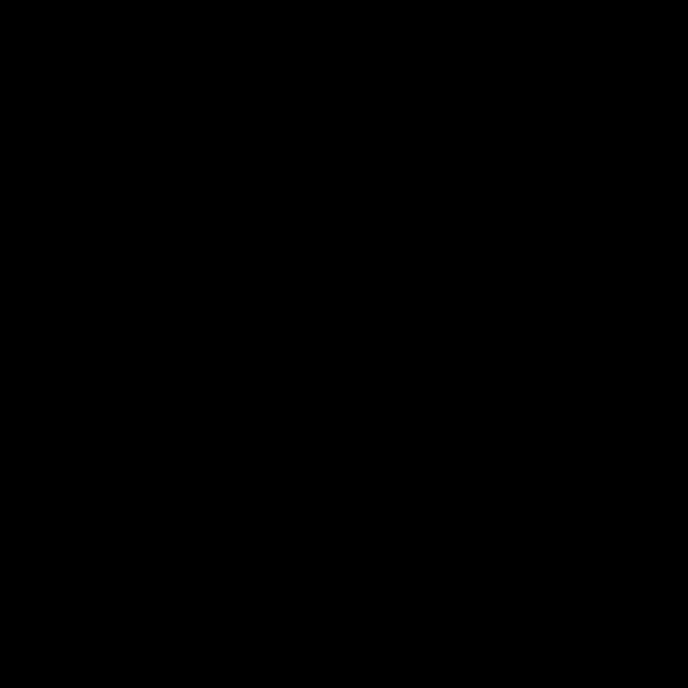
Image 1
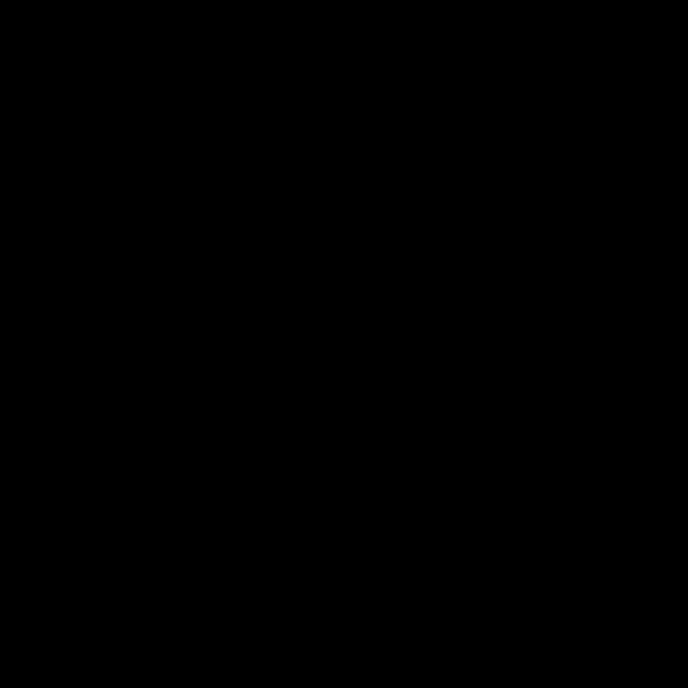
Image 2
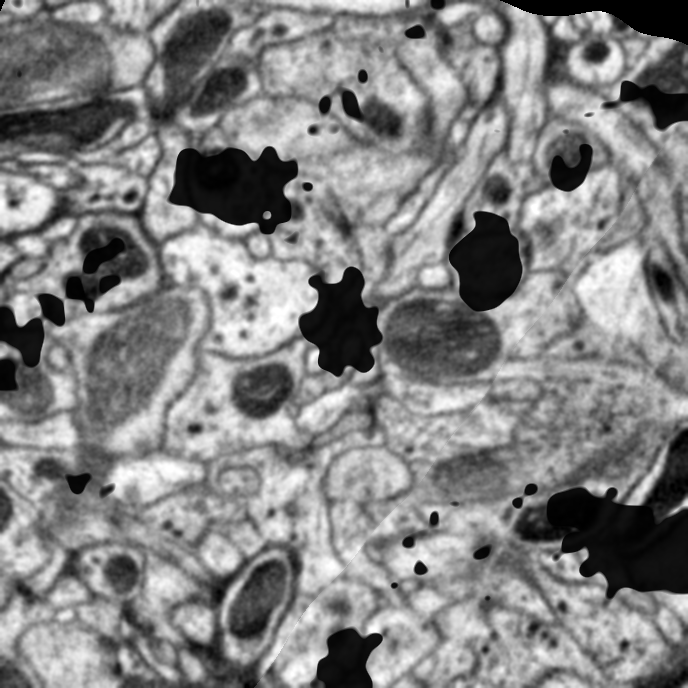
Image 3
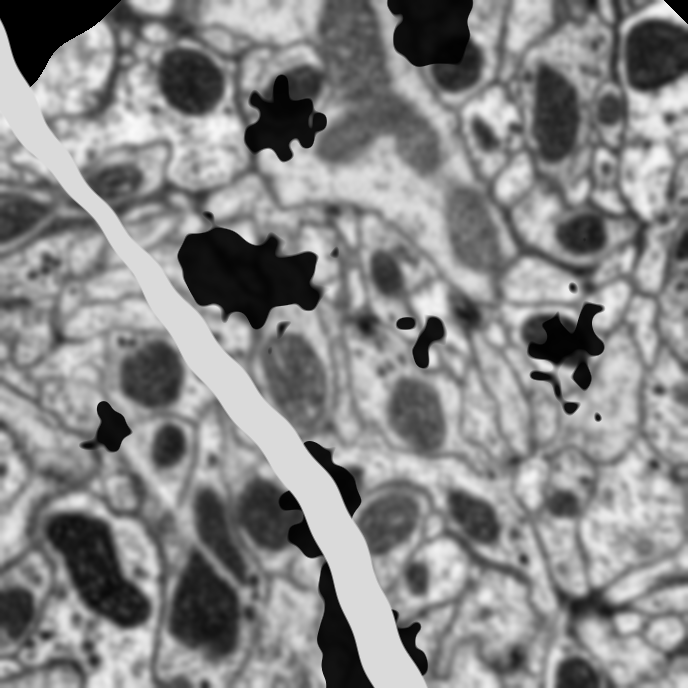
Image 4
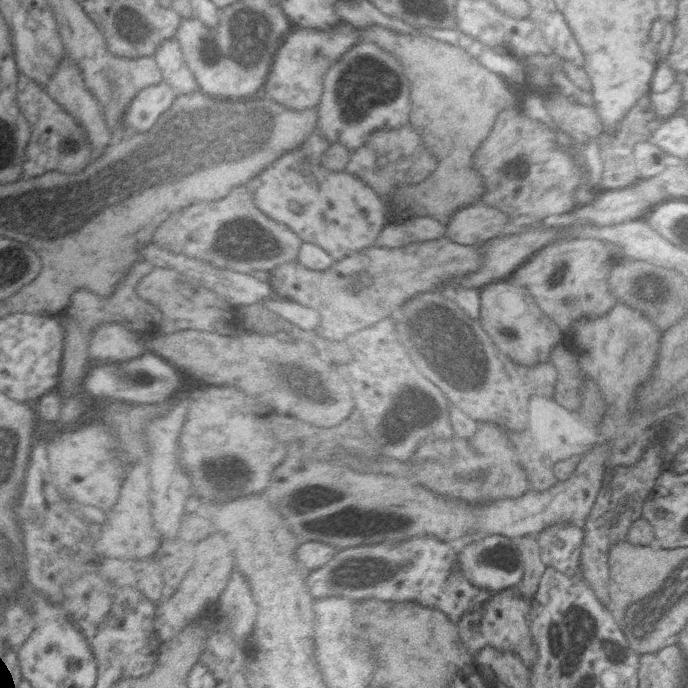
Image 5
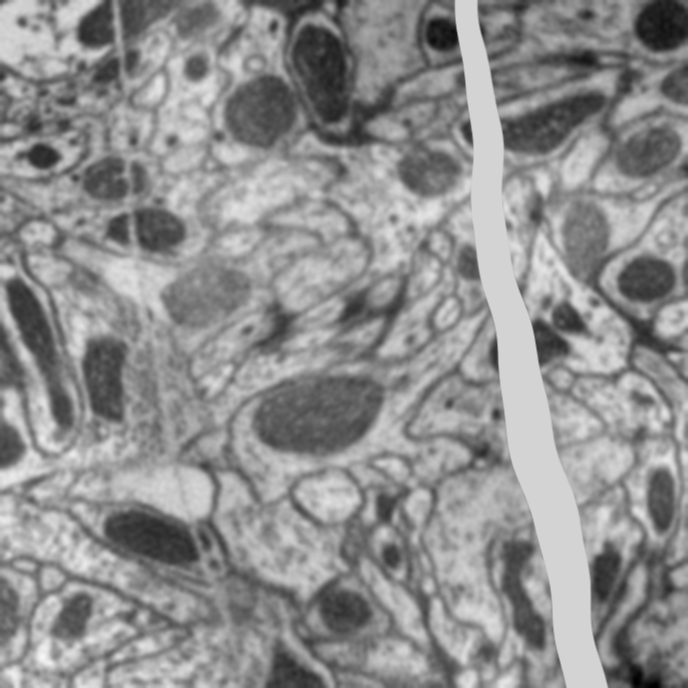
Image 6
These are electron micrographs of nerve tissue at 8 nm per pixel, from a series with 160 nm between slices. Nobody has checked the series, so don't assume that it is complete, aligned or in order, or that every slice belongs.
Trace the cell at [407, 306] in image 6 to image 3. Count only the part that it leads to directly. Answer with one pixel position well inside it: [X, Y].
[430, 237]

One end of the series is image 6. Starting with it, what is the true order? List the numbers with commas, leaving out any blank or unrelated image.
6, 3, 5, 4

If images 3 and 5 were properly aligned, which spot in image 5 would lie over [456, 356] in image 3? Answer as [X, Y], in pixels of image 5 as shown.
[446, 356]

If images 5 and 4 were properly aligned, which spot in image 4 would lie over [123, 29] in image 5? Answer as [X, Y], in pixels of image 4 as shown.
[560, 84]

